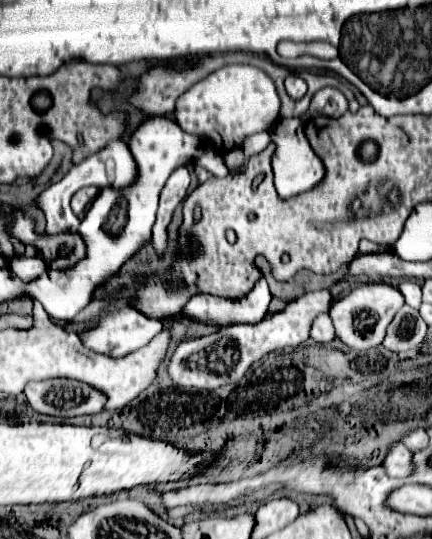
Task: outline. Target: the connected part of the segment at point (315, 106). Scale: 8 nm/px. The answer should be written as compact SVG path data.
M325 87L319 89L309 105L309 115L317 117L317 115L325 115L325 117L341 117L347 111L347 99L339 89L333 87Z

